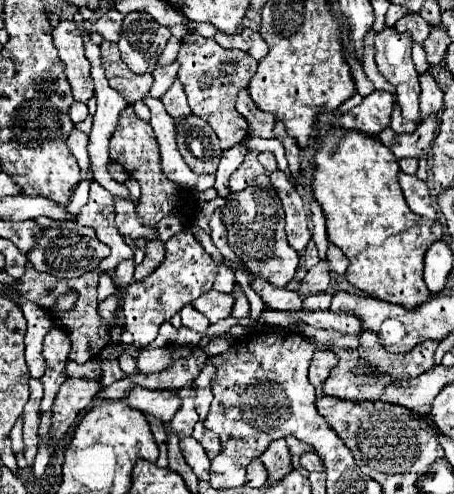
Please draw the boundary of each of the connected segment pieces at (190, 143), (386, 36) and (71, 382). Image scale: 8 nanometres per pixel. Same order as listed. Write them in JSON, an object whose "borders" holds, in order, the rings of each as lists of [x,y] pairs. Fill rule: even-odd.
{"borders":[[[[187,114],[187,118],[177,126],[177,146],[185,164],[197,174],[215,174],[221,148],[213,128],[195,114]]],[[[385,28],[383,32],[377,34],[375,38],[375,62],[379,72],[385,76],[385,80],[389,84],[395,86],[395,96],[397,96],[397,104],[403,112],[403,118],[419,124],[421,122],[421,110],[419,110],[419,82],[417,82],[417,70],[413,66],[411,60],[411,38],[409,34],[399,34],[393,28]]],[[[67,378],[53,402],[53,414],[51,414],[51,428],[49,428],[49,440],[61,442],[77,416],[91,406],[95,394],[101,390],[101,384],[97,379]]]]}

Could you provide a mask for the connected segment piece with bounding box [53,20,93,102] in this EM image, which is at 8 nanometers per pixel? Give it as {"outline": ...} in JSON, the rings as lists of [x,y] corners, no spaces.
{"outline":[[[61,20],[59,26],[53,28],[53,42],[59,50],[59,58],[65,62],[65,76],[71,84],[75,100],[87,102],[93,96],[93,80],[89,76],[91,66],[85,58],[83,36],[75,22]]]}

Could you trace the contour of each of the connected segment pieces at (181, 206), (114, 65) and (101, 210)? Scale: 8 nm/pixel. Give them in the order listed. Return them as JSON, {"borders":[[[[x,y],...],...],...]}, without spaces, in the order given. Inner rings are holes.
{"borders":[[[[125,108],[121,118],[119,118],[119,126],[115,128],[111,140],[109,140],[109,156],[113,162],[119,162],[131,178],[135,178],[141,186],[141,198],[137,204],[137,218],[145,224],[145,226],[155,226],[159,220],[163,220],[169,214],[175,216],[195,216],[197,214],[197,200],[193,198],[193,194],[189,194],[185,188],[181,188],[177,182],[171,182],[163,168],[161,168],[161,154],[159,154],[159,142],[155,138],[153,128],[139,120],[133,112],[133,108]]],[[[103,42],[101,44],[101,62],[105,68],[105,76],[109,80],[109,86],[113,86],[127,104],[133,104],[137,100],[143,100],[153,84],[153,72],[147,74],[133,74],[125,62],[121,62],[117,44]]],[[[91,182],[89,202],[81,208],[77,216],[77,224],[94,228],[98,239],[111,249],[110,256],[99,264],[101,271],[115,270],[123,260],[134,257],[133,250],[115,228],[113,196],[97,182]]]]}

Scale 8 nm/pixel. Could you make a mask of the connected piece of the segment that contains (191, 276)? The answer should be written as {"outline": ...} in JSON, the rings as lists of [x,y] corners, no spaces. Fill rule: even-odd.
{"outline":[[[181,230],[165,244],[165,262],[143,282],[133,282],[123,290],[123,314],[125,328],[133,334],[135,346],[145,346],[155,340],[159,326],[167,322],[175,312],[185,304],[197,300],[201,294],[207,294],[215,282],[217,266],[213,258],[201,248],[191,230]]]}

